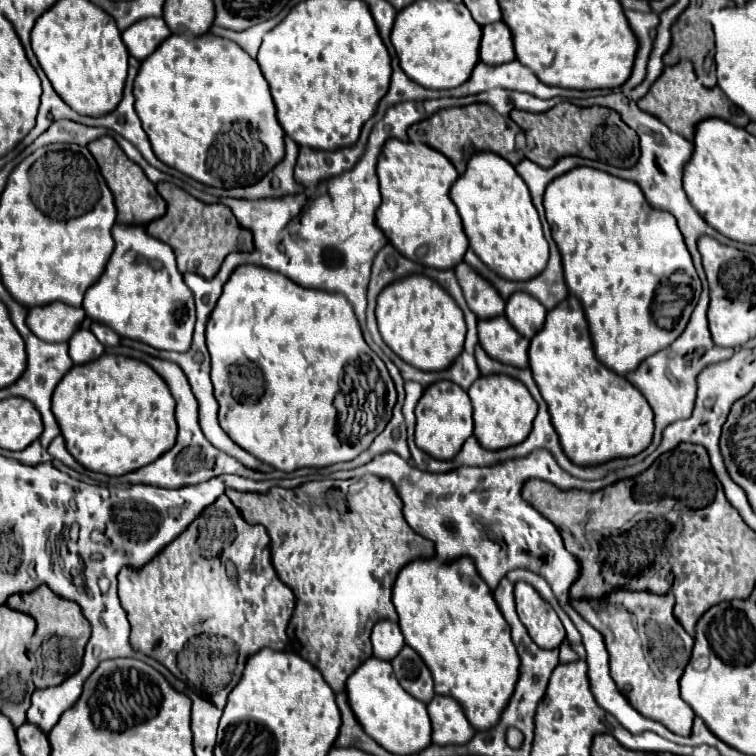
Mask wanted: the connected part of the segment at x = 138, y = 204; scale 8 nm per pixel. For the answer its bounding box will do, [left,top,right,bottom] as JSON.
[88,135,166,225]

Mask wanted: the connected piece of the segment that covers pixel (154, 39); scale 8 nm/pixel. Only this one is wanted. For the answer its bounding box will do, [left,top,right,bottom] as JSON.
[122,19,170,61]

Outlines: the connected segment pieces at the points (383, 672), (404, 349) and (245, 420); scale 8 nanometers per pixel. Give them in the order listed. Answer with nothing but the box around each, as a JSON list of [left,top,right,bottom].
[[346,655,432,755],[376,275,466,371],[206,265,396,473]]

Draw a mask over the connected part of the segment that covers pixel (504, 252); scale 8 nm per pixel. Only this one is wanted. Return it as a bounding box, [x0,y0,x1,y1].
[450,151,548,281]

